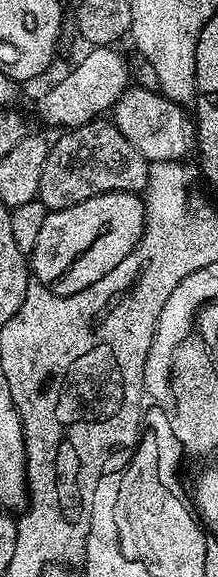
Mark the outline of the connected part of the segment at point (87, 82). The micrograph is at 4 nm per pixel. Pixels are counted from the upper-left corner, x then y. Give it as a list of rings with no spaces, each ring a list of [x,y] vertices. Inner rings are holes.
[[[95,46],[91,53],[72,70],[63,76],[39,100],[39,112],[59,130],[80,128],[93,119],[102,117],[103,112],[112,109],[117,98],[129,86],[131,70],[124,58],[111,46]]]

